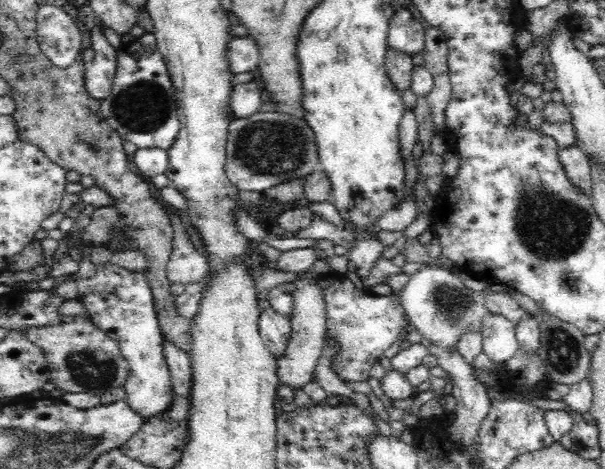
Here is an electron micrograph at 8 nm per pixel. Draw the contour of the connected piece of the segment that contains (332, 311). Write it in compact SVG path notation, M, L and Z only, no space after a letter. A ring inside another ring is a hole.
M335 274L320 277L318 284L326 304L326 341L336 339L339 342L332 370L344 381L368 380L372 365L383 357L384 352L401 335L411 331L408 316L400 302L400 292L384 296L367 295L358 290L345 275Z

